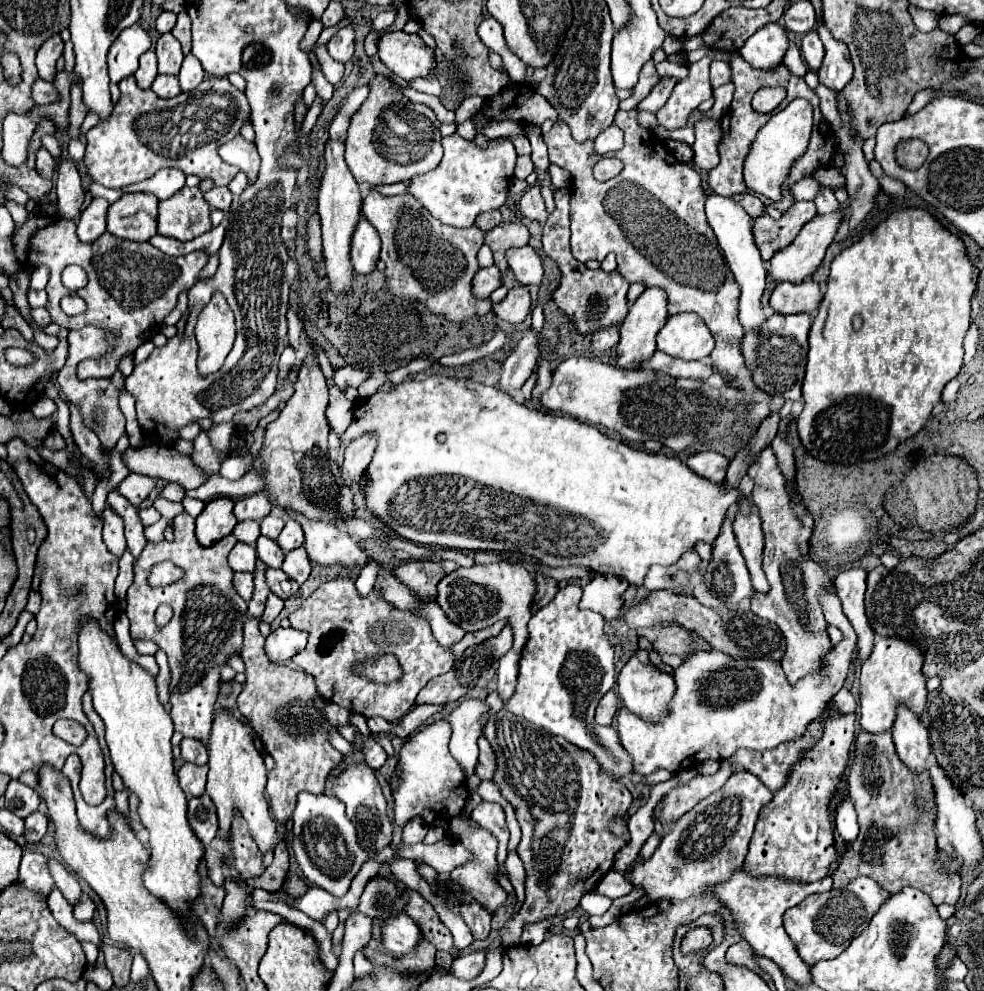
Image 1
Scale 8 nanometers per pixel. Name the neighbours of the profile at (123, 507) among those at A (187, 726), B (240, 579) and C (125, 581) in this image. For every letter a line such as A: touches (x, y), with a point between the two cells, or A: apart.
A: touches (142, 549)
B: apart
C: touches (131, 553)

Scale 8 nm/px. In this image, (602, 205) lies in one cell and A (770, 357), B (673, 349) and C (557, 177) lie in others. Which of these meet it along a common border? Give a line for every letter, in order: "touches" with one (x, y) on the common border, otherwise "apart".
A: touches (745, 362)
B: touches (705, 325)
C: touches (565, 169)

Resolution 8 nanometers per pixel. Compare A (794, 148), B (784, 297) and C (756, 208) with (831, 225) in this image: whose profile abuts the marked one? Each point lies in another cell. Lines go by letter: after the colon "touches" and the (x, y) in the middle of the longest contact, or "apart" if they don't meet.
A: apart
B: touches (794, 283)
C: apart

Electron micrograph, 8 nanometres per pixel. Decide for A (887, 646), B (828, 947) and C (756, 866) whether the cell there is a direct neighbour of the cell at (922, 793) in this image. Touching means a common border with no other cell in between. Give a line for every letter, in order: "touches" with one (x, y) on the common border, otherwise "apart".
A: touches (874, 733)
B: touches (867, 877)
C: touches (849, 766)

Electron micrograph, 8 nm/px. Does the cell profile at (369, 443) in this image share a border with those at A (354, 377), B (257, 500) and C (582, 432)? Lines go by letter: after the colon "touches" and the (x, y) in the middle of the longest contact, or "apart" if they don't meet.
A: apart
B: apart
C: touches (373, 452)

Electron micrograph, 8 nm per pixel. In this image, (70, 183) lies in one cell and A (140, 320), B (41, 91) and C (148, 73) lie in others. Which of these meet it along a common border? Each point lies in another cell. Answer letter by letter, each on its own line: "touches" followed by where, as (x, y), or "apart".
A: touches (65, 218)
B: apart
C: apart

